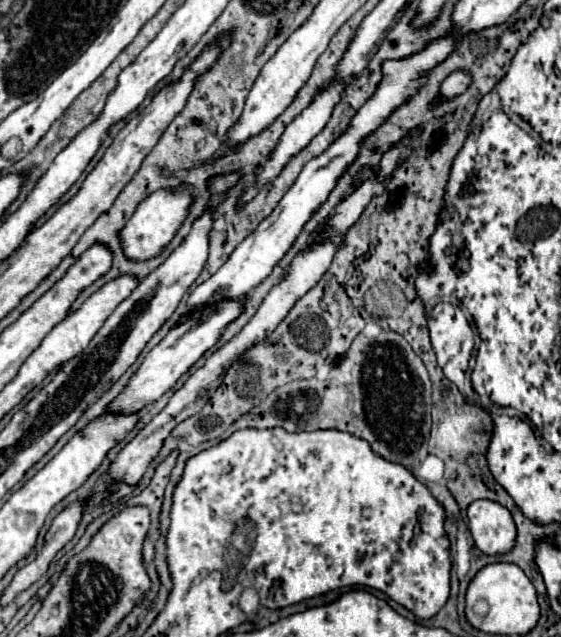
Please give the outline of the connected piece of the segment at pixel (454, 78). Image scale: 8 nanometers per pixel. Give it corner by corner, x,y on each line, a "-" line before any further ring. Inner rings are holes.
453,72
445,82
443,82
443,98
453,98
461,92
467,90
467,86
471,84
471,78
467,72

